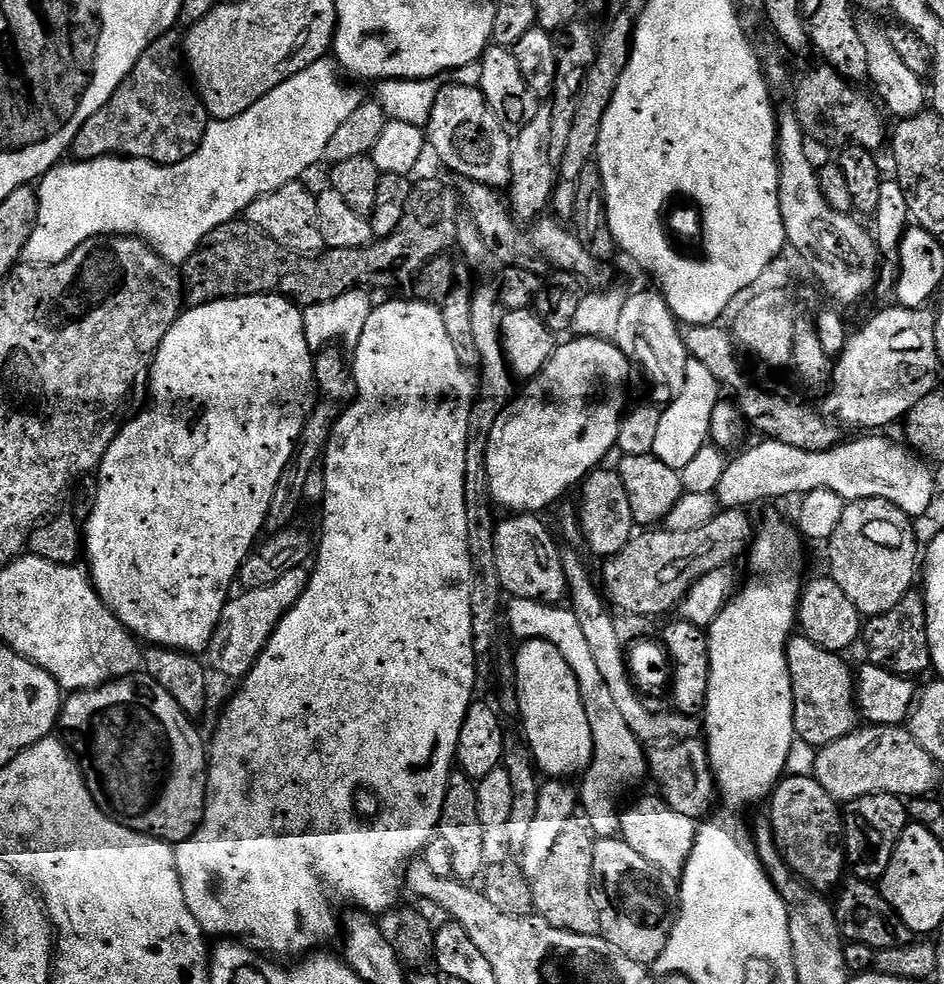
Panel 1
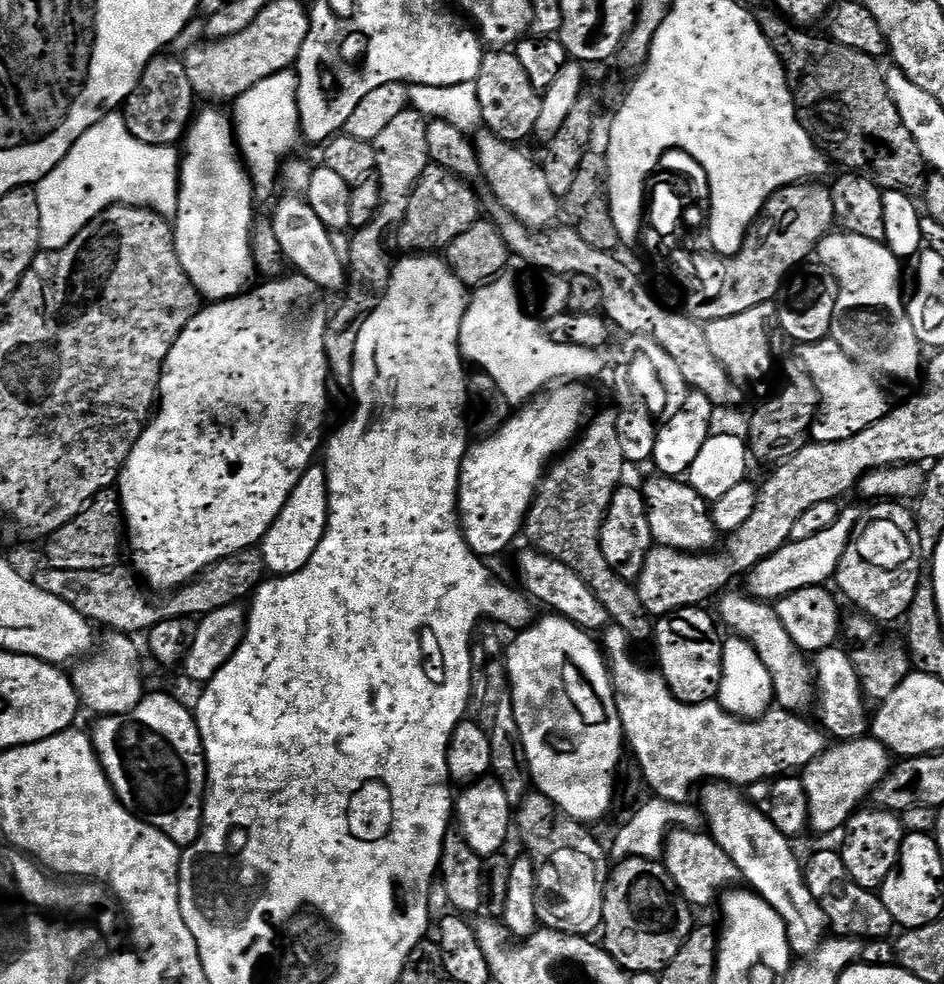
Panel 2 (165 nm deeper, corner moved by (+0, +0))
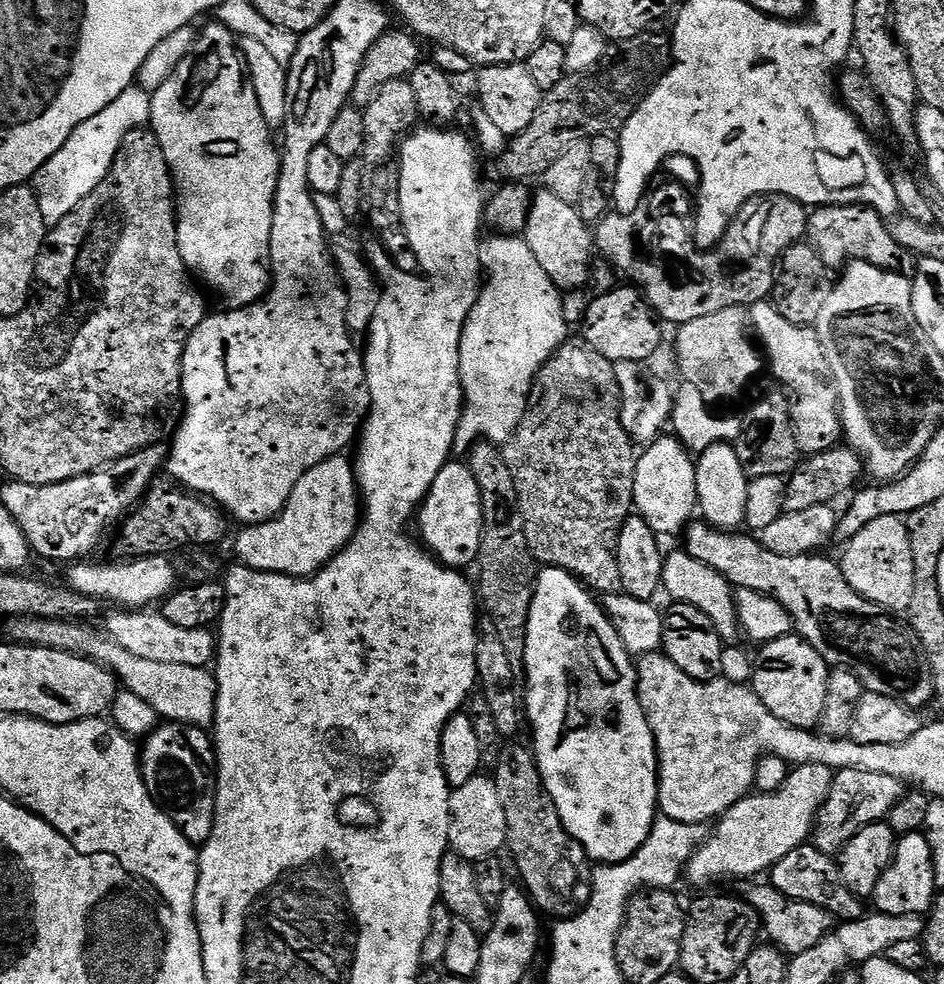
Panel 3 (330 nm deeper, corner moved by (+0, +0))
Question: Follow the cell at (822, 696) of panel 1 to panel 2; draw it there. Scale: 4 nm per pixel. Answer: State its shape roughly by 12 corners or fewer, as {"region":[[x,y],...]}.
{"region":[[729,591],[718,620],[751,644],[774,700],[803,713],[814,668],[771,603]]}

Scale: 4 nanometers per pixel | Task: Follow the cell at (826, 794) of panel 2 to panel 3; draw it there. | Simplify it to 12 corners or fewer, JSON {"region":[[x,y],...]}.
{"region":[[798,764],[715,821],[686,876],[756,876],[811,837],[833,773]]}

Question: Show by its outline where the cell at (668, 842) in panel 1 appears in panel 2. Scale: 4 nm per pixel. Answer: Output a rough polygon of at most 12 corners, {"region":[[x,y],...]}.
{"region":[[673,827],[662,863],[690,906],[741,879],[704,830]]}

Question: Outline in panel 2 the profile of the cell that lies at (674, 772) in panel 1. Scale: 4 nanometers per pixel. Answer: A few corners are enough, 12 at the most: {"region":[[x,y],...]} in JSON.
{"region":[[739,787],[698,807],[743,883],[782,918],[803,958],[828,919],[793,841]]}

